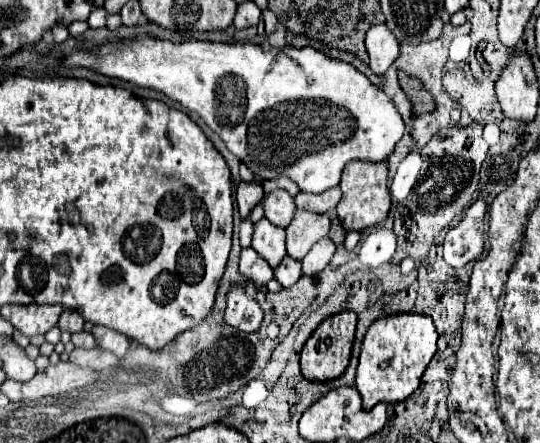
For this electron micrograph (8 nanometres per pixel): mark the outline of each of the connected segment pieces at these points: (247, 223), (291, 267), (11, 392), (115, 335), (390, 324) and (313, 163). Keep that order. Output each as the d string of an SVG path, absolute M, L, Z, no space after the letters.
M241 218L241 226L239 226L239 244L241 244L241 248L251 246L251 236L253 236L251 218Z
M285 256L281 262L279 262L279 268L275 268L275 280L283 286L283 288L289 288L293 286L299 276L301 276L301 262L299 260L293 260L291 256Z
M59 362L59 364L49 364L43 372L37 372L27 382L5 380L1 386L1 392L7 394L11 402L39 400L45 396L59 396L65 392L87 388L95 384L97 380L101 380L99 370L79 368L71 362Z
M95 326L93 328L93 336L97 340L97 346L101 346L105 350L111 350L119 358L127 352L129 342L131 342L127 336L123 336L121 332L115 332L115 330L107 328L107 326Z
M395 314L375 320L363 338L355 378L363 408L371 410L379 402L397 404L411 396L419 386L427 364L437 352L437 338L435 324L425 314Z
M151 34L105 42L93 52L73 52L63 58L63 66L83 66L105 76L121 78L131 84L163 92L181 106L197 112L203 122L221 136L227 148L259 180L271 180L279 174L289 176L303 192L319 194L339 184L341 172L349 160L387 160L403 136L403 118L393 100L377 88L355 66L329 58L313 46L283 46L263 50L259 44L185 40L159 40Z

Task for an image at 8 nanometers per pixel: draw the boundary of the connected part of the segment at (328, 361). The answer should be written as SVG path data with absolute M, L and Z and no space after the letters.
M351 310L333 314L331 318L323 320L301 350L301 374L307 380L315 380L315 382L325 382L325 380L333 380L335 376L341 376L349 364L355 326L357 326L357 314Z

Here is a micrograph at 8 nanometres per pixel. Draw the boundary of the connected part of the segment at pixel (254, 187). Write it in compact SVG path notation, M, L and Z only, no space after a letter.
M239 182L237 184L237 204L241 216L249 216L251 208L263 198L261 182Z

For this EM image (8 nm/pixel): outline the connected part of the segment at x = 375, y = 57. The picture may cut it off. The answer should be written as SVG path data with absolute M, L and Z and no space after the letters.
M375 24L367 30L365 46L369 54L369 68L375 74L385 74L399 56L399 42L385 24Z

